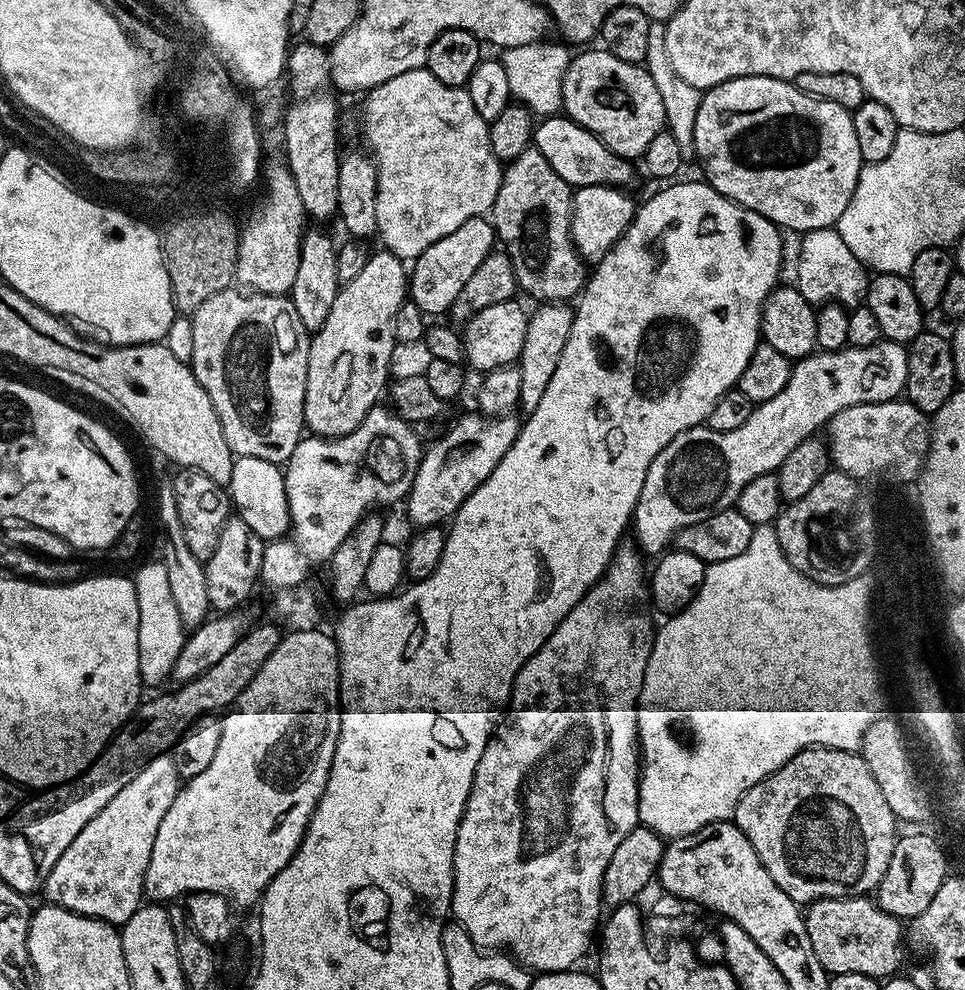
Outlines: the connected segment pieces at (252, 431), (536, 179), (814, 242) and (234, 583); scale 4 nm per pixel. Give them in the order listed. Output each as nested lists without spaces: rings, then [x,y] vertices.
[[[233,286],[214,294],[214,298],[206,298],[206,302],[191,313],[191,318],[194,354],[190,367],[202,390],[206,390],[218,414],[218,422],[222,422],[222,434],[230,450],[236,456],[262,458],[283,465],[306,432],[304,399],[310,333],[302,326],[294,302],[287,295],[271,296]]]
[[[534,146],[525,148],[522,154],[518,154],[518,158],[507,161],[500,177],[498,198],[490,213],[492,227],[496,230],[503,251],[507,252],[514,266],[519,291],[533,296],[536,302],[572,302],[584,290],[586,261],[576,253],[570,234],[573,191],[572,185],[556,173],[554,166],[550,166],[550,162],[546,162],[546,158],[542,158],[542,154]]]
[[[835,227],[819,228],[801,235],[798,268],[796,270],[796,287],[813,306],[835,303],[851,310],[859,307],[868,295],[870,272],[858,261],[843,241]]]
[[[229,515],[222,534],[218,534],[218,546],[210,562],[204,566],[206,574],[206,591],[210,594],[210,609],[220,614],[235,613],[248,600],[248,595],[255,590],[260,580],[265,541],[239,516]]]

